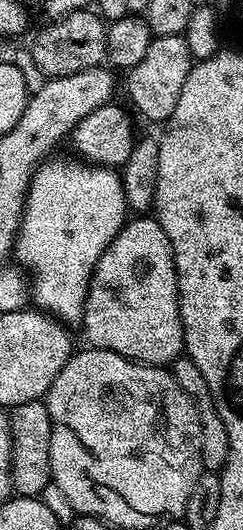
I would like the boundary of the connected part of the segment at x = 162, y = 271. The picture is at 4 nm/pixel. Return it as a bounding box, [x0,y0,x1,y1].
[82,214,184,366]

